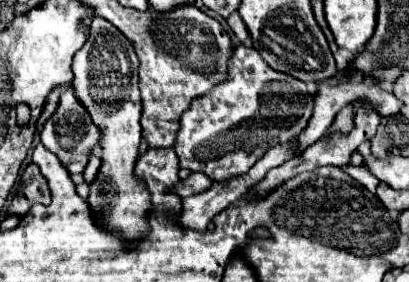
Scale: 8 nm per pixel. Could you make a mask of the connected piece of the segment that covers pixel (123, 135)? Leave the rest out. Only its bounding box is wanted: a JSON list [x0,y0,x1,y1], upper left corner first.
[72,17,152,251]

